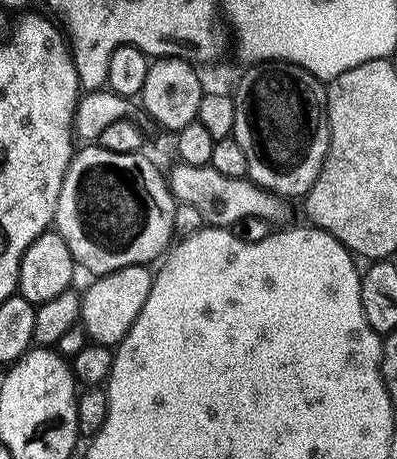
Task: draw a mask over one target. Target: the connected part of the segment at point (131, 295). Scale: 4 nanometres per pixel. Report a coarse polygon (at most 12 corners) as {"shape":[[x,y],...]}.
{"shape":[[149,266],[93,280],[81,326],[117,345],[148,301]]}

